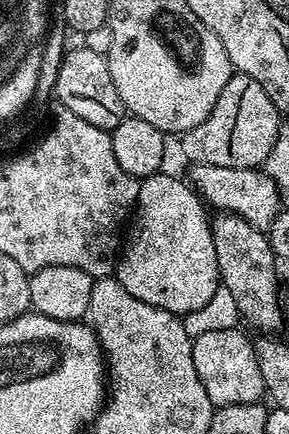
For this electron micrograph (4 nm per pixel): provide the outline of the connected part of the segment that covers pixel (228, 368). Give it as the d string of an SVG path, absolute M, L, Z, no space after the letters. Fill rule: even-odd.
M209 328L192 337L195 370L207 398L217 408L236 404L255 404L266 395L263 370L259 370L259 358L253 349L254 341L248 340L237 328Z

